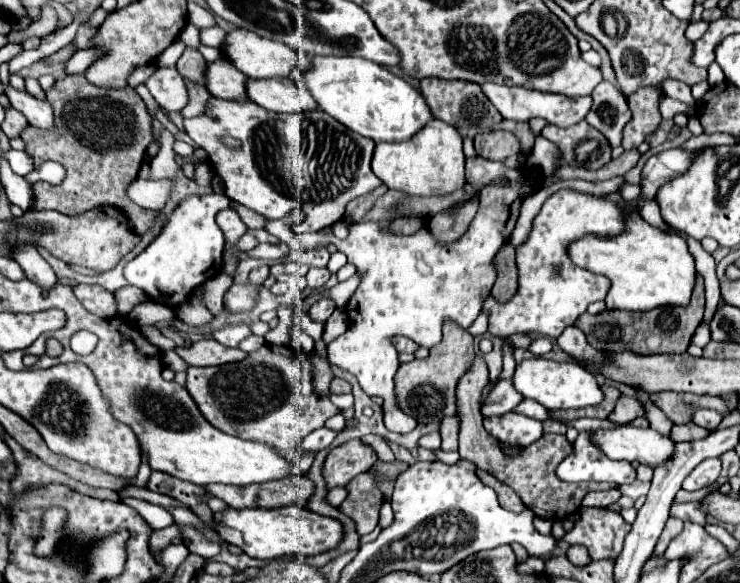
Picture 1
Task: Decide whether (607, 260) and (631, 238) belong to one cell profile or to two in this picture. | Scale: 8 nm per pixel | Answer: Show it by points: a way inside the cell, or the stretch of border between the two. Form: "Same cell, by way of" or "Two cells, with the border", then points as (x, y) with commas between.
Same cell, by way of (619, 251)

